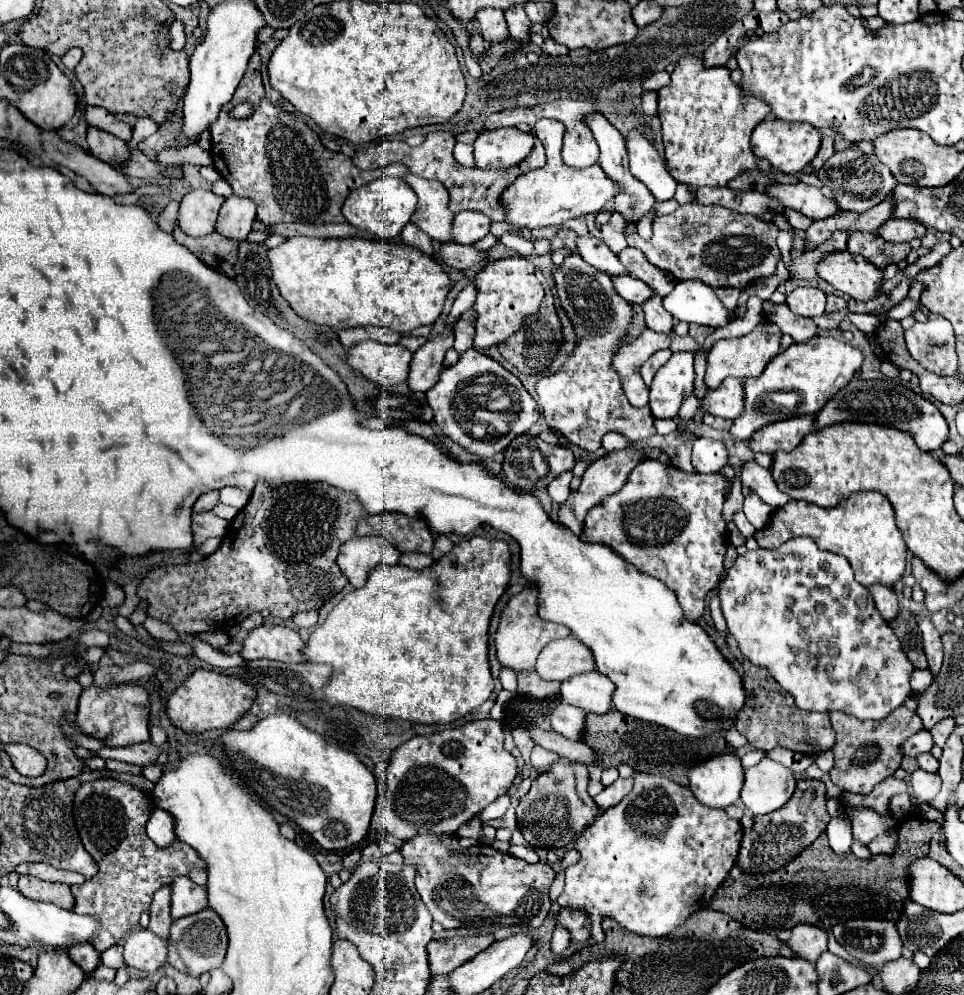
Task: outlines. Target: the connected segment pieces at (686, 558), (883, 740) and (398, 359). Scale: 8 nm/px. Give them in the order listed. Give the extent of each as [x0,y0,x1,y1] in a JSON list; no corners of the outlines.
[[580,459,726,621],[830,707,922,795],[348,341,412,385]]

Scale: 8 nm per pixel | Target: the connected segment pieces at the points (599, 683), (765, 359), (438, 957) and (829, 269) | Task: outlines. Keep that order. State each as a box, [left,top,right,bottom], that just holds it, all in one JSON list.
[[560,671,616,715],[704,321,780,389],[428,935,494,975],[818,251,882,301]]

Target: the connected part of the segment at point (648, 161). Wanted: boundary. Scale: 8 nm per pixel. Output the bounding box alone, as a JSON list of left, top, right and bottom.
[626,131,678,201]

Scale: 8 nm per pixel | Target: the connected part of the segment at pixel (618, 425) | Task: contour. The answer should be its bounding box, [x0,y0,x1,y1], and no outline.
[536,253,656,451]

